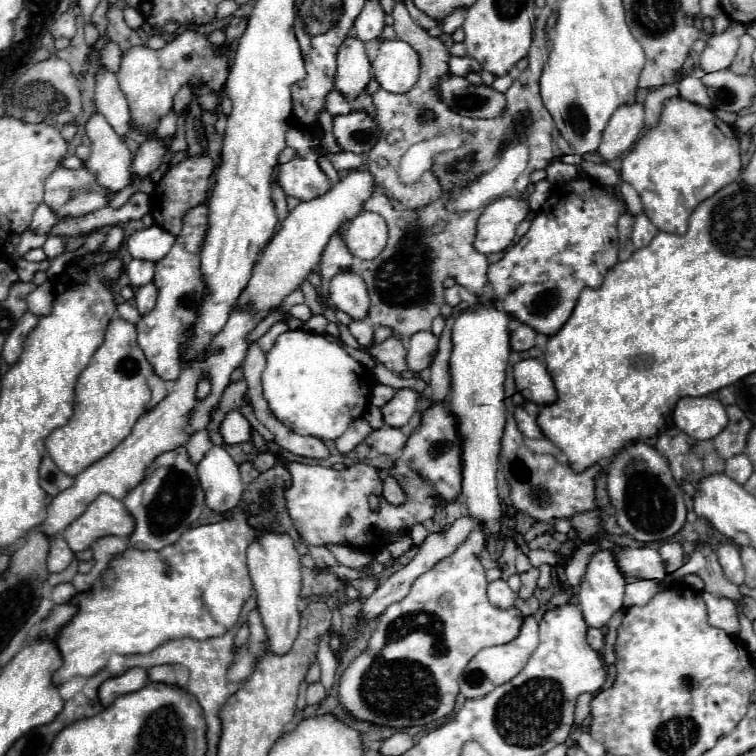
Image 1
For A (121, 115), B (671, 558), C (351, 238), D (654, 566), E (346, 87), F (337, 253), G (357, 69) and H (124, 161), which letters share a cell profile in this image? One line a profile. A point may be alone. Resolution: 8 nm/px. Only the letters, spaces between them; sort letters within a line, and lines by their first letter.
A
B
C
D
E G
F
H

